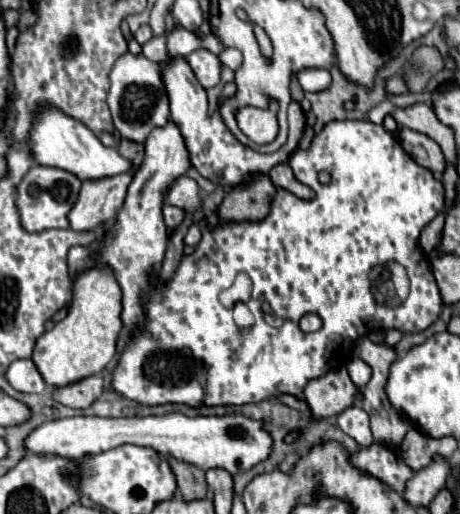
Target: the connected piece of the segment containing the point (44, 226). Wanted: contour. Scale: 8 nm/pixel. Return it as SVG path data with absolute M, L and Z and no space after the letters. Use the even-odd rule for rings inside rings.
M36 166L36 172L28 172L22 182L18 184L18 198L16 206L22 216L22 226L28 232L42 232L50 228L68 228L68 212L78 200L82 182L60 168L50 168L50 166ZM28 184L30 184L30 196L28 196Z

